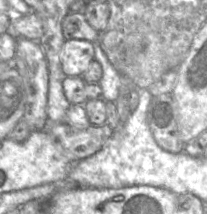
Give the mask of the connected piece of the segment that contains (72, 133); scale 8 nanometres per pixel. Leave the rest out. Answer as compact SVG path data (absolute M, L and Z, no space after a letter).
M47 119L44 129L60 143L72 162L95 154L113 135L113 130L106 123L78 128L66 122L48 122Z

